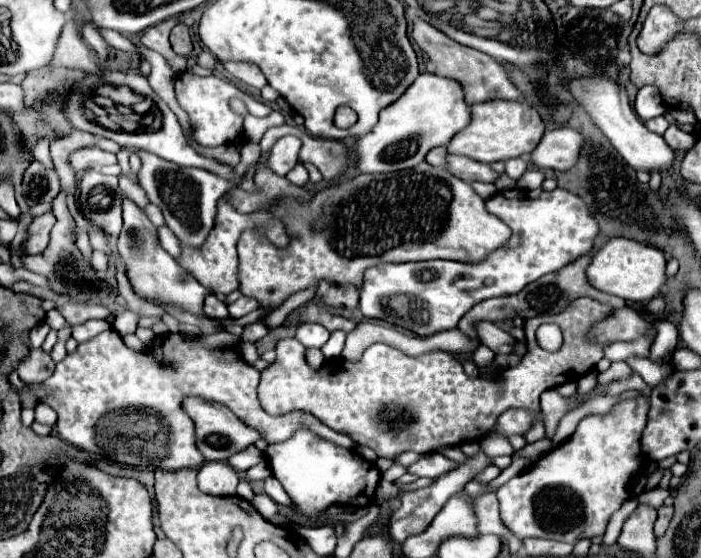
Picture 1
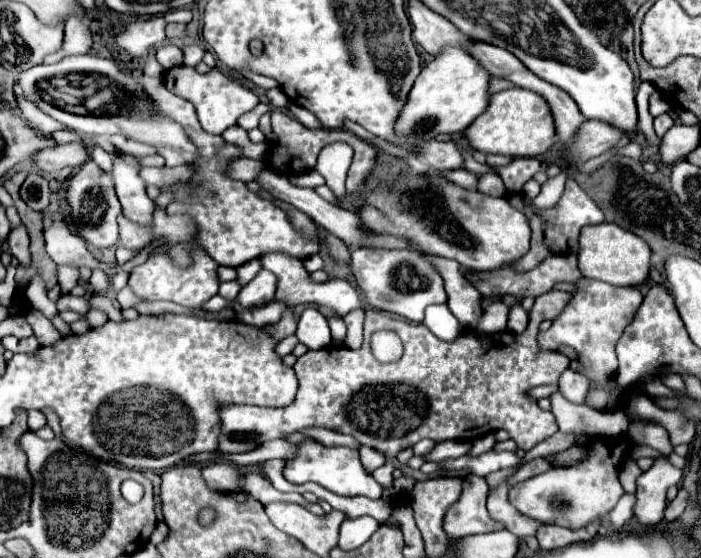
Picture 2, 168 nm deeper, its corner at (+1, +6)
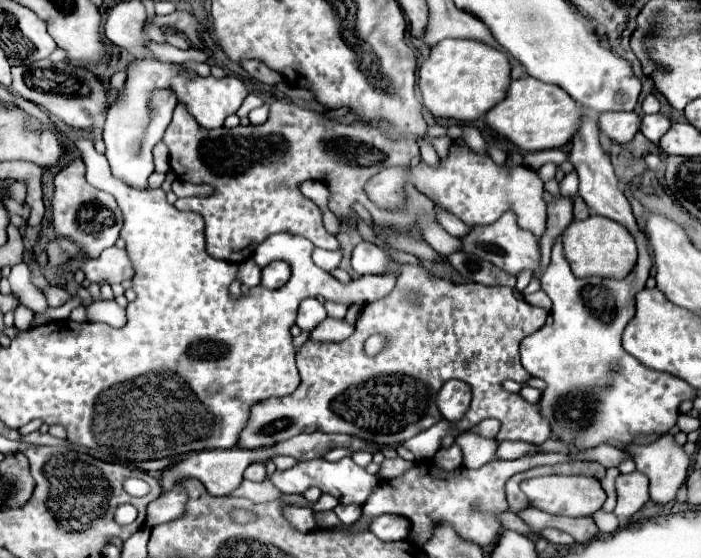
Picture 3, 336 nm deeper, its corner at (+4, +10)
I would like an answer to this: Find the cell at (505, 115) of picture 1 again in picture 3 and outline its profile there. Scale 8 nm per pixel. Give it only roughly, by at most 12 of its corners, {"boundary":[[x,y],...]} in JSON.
{"boundary":[[527,75],[485,123],[523,151],[567,145],[585,109]]}

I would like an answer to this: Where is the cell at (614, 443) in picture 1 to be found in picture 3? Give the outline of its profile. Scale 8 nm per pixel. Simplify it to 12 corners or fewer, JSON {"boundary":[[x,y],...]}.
{"boundary":[[593,477],[521,483],[531,505],[565,517],[593,515],[607,495]]}

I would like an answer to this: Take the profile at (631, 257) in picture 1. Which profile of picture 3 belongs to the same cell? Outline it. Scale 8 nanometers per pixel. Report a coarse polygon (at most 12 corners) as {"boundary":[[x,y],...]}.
{"boundary":[[601,215],[561,235],[577,277],[623,277],[637,261],[633,235]]}

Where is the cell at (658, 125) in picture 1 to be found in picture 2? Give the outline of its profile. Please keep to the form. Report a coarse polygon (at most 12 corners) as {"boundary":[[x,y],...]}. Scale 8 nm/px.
{"boundary":[[658,115],[654,119],[654,131],[662,137],[670,127],[670,115]]}

